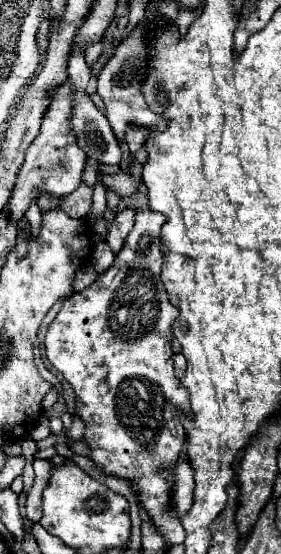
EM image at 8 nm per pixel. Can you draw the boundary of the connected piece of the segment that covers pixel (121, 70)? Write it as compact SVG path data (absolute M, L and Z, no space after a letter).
M142 20L138 24L136 30L132 30L132 34L114 50L114 54L110 56L110 60L106 62L106 66L102 68L102 72L98 74L98 94L102 96L104 104L106 104L106 118L116 134L118 140L124 140L124 130L126 124L136 124L136 126L152 126L156 130L164 130L168 124L162 116L154 114L140 92L142 86L142 76L146 72L146 44L144 44L144 28L146 28L146 20Z

